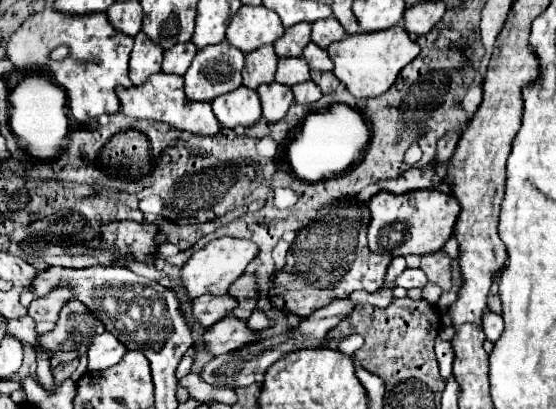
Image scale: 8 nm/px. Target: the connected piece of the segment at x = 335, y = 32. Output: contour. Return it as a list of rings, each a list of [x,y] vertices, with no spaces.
[[[327,17],[327,19],[321,19],[321,21],[313,23],[311,41],[315,45],[319,45],[321,49],[327,49],[333,41],[339,41],[343,37],[345,37],[345,31],[335,17]]]

